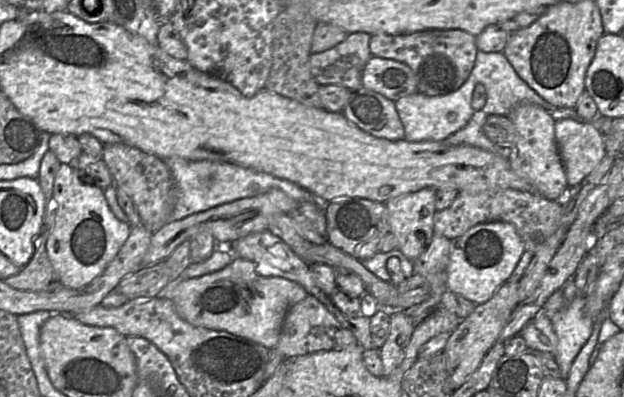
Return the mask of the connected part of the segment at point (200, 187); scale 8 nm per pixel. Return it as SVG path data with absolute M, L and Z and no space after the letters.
M170 157L163 160L171 172L177 190L177 199L169 221L181 220L222 204L261 195L273 188L282 190L298 203L317 203L319 200L293 182L234 163L211 160L191 161L181 157Z

